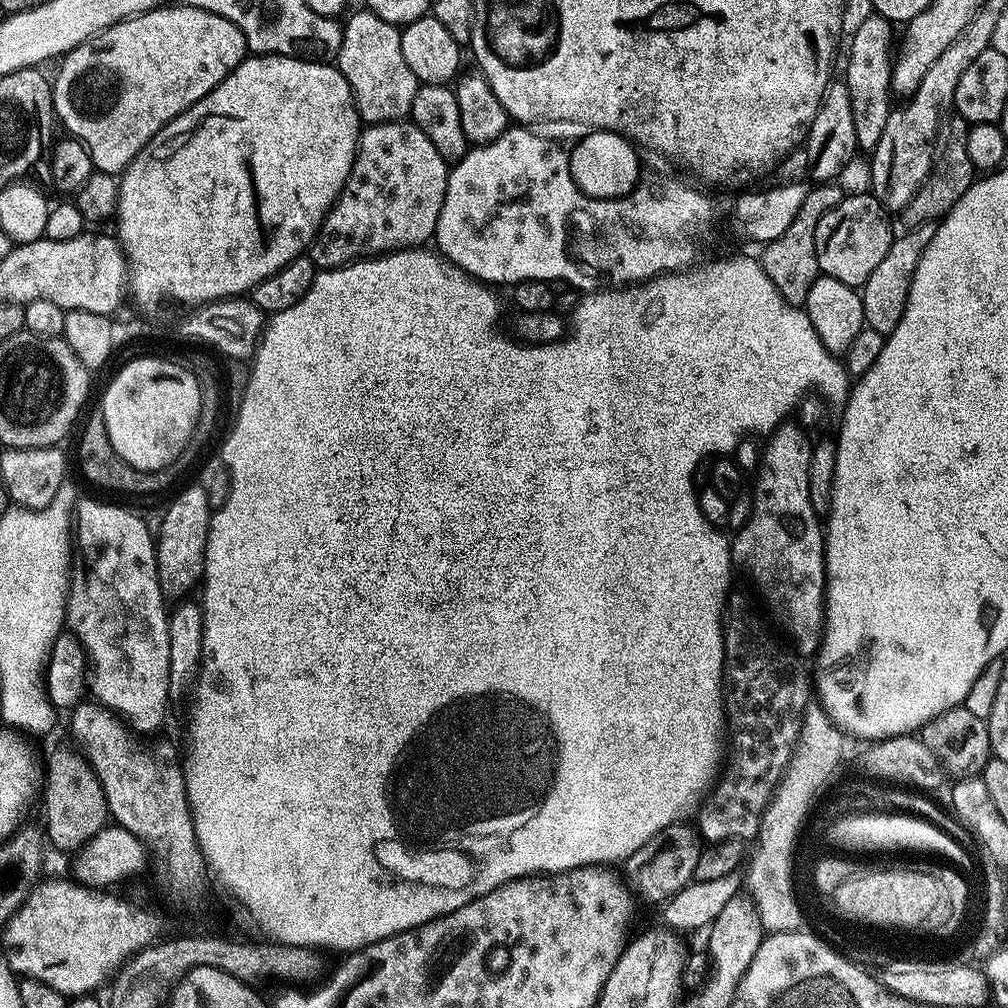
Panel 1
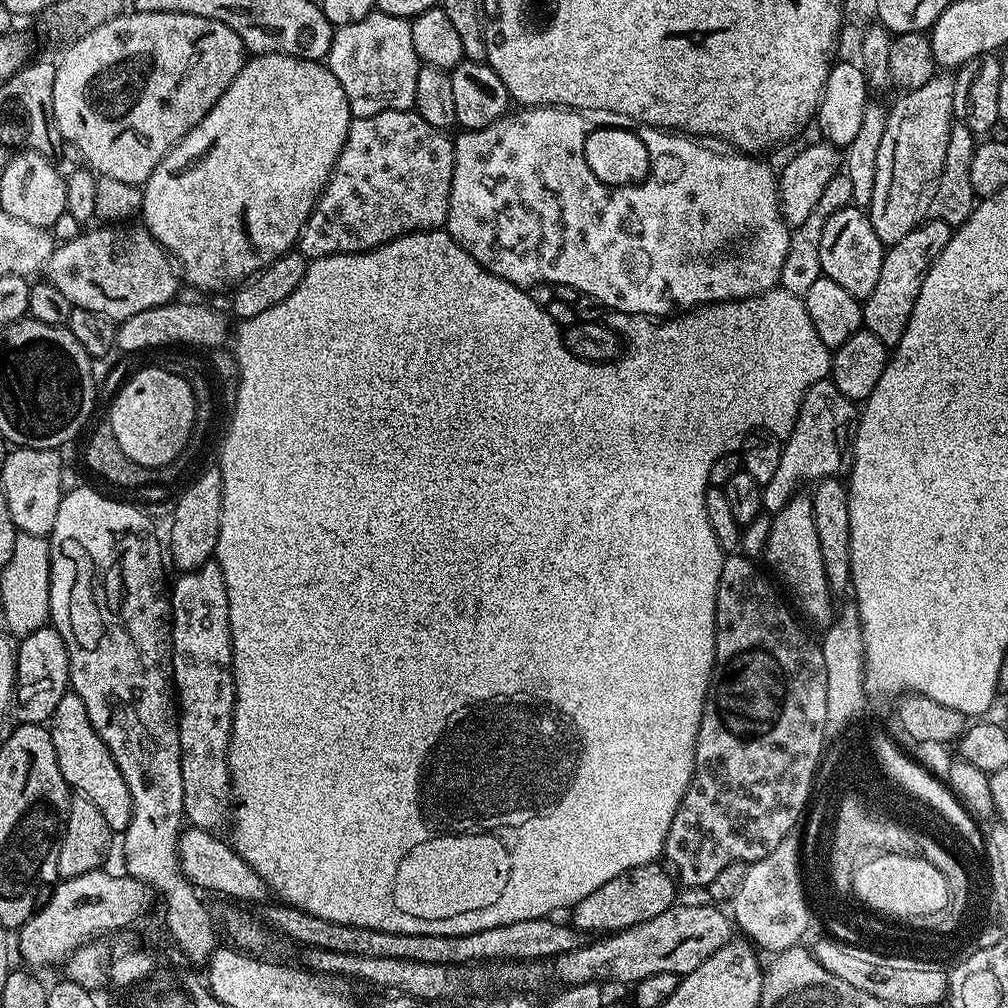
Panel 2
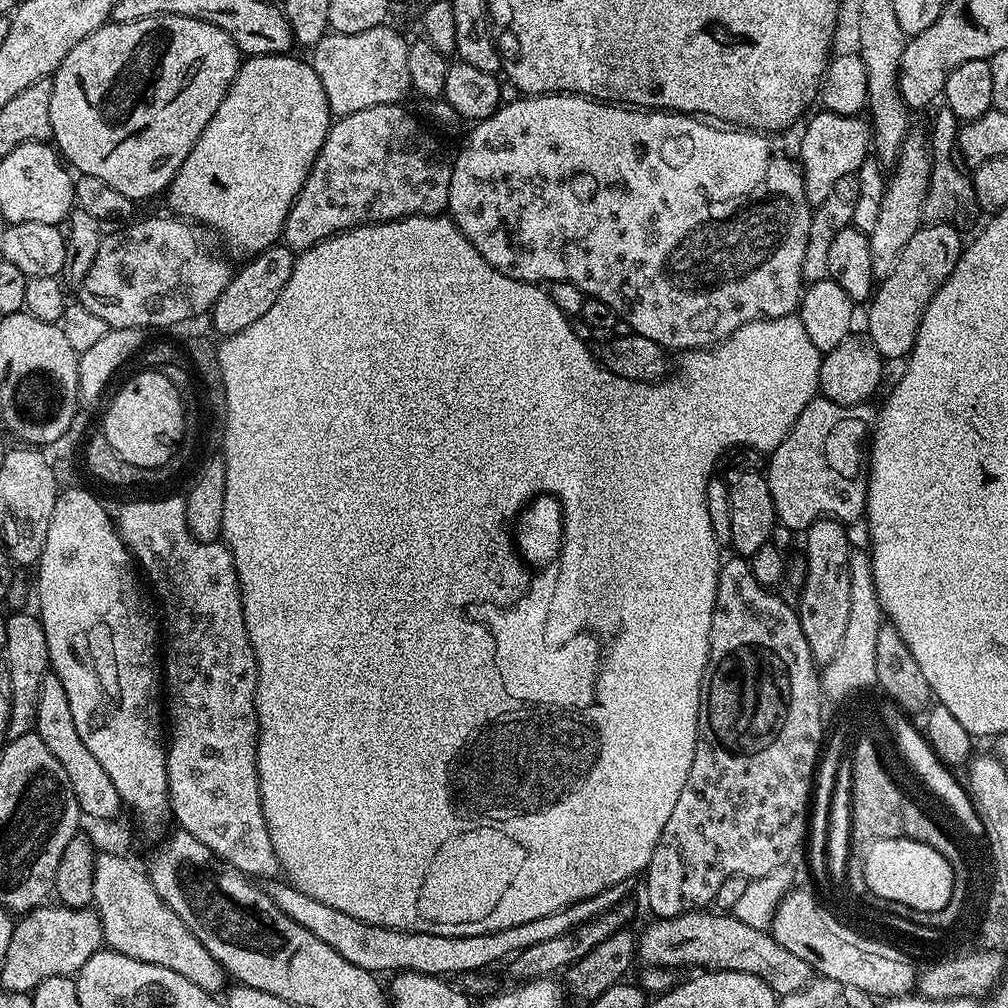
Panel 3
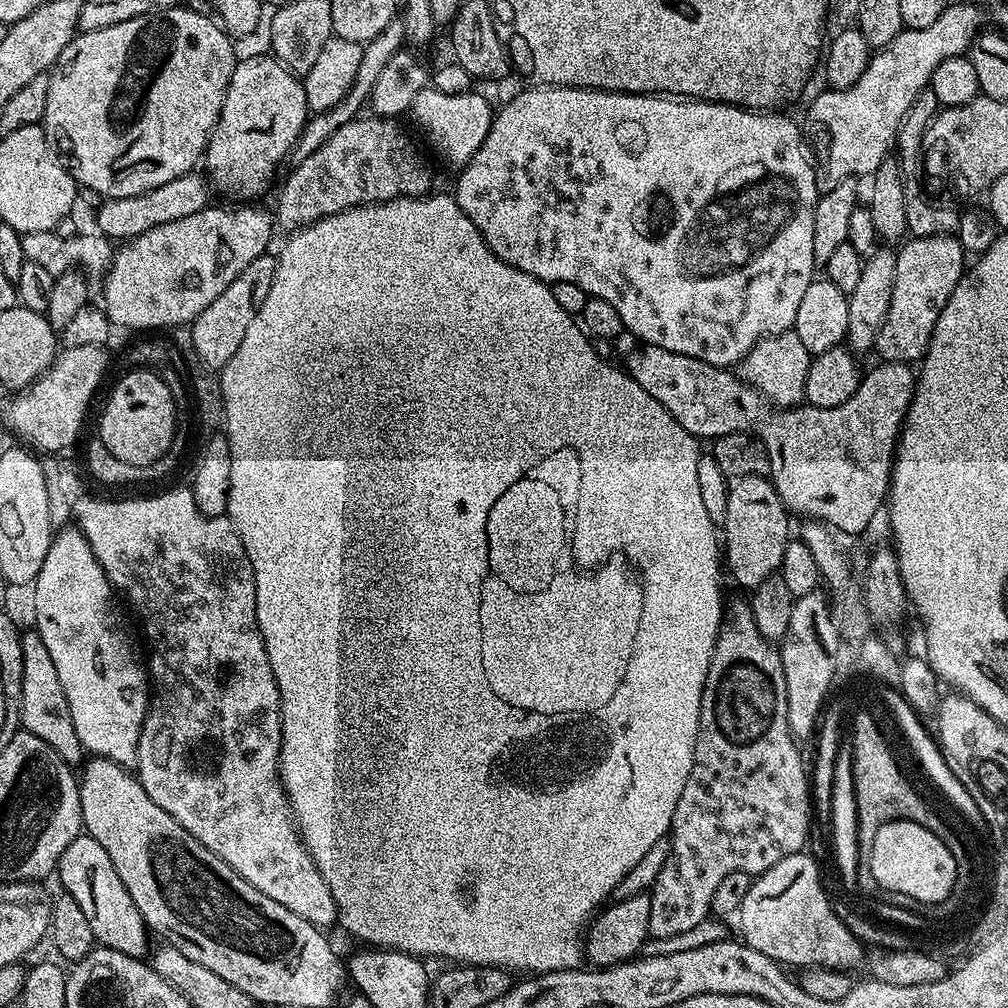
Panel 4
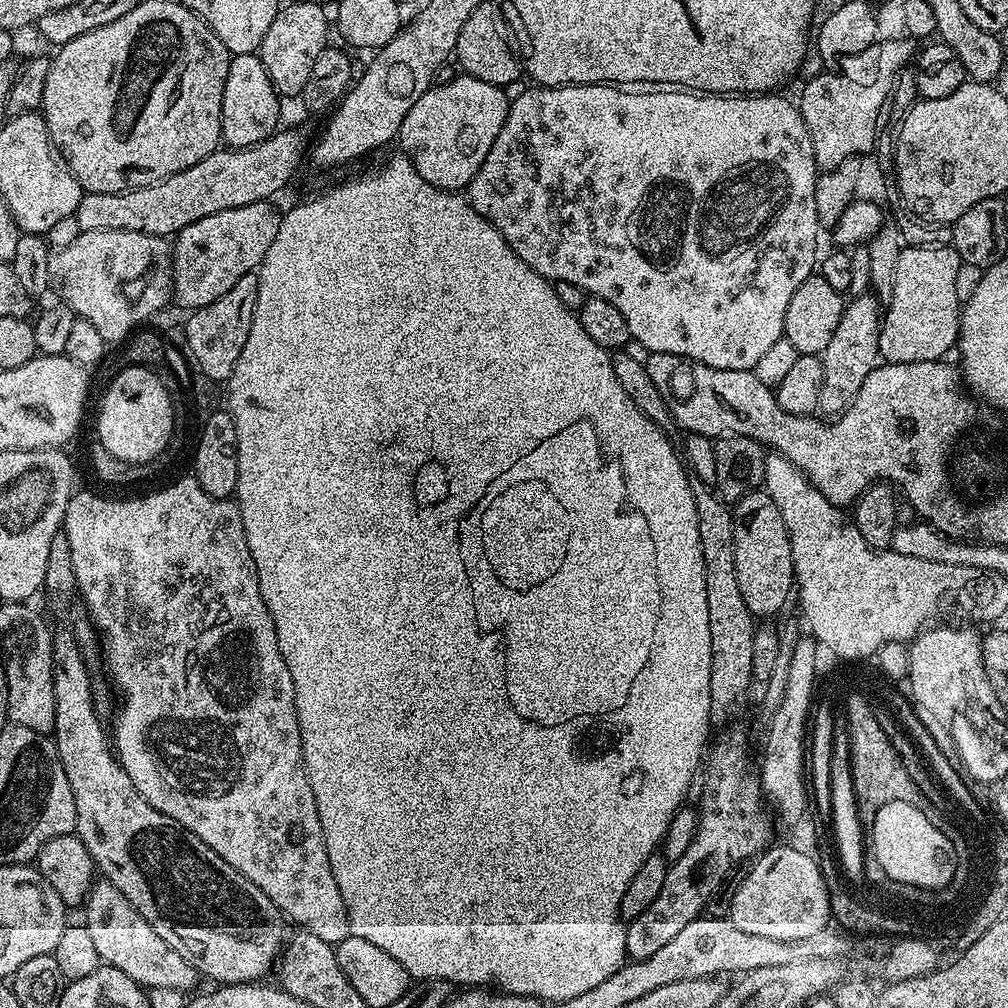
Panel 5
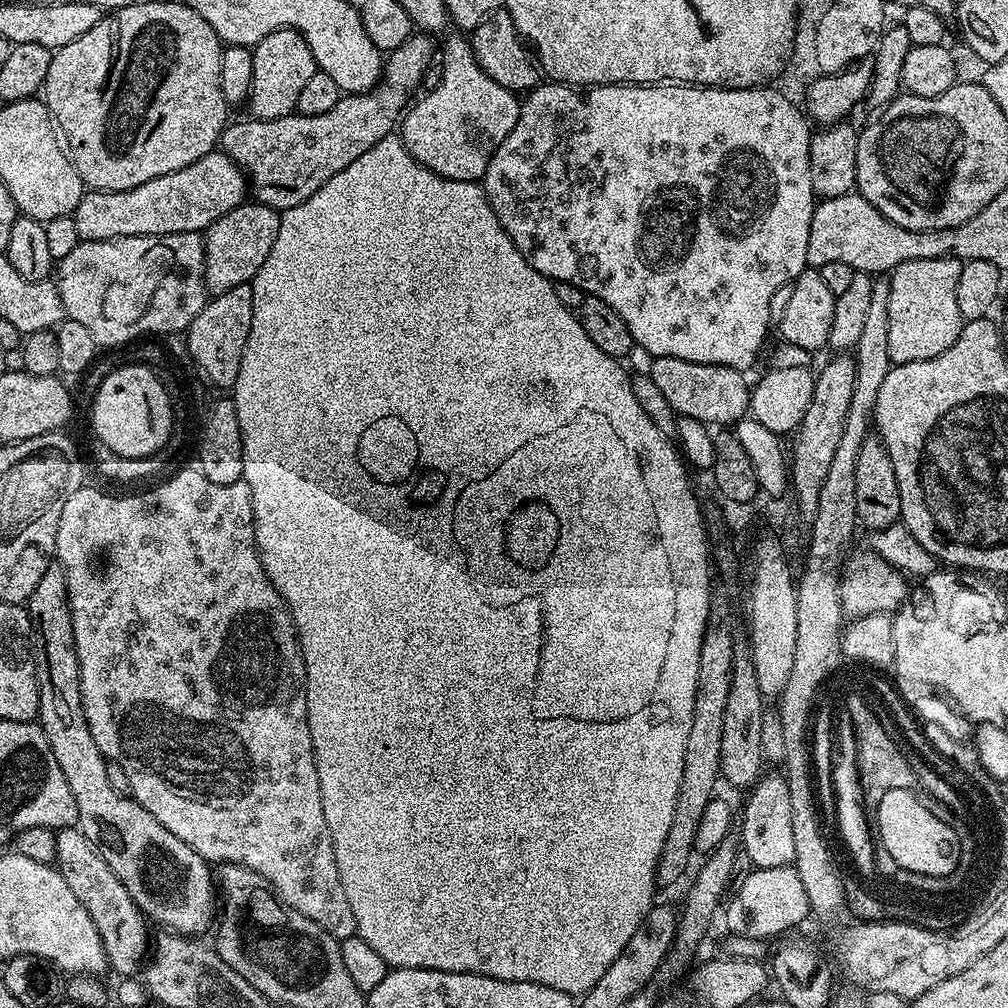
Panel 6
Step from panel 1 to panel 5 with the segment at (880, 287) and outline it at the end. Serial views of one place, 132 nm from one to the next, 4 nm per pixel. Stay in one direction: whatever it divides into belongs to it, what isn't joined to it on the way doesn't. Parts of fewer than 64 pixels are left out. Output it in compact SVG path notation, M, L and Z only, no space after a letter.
M913 244L906 246L902 254L898 254L898 266L894 270L894 294L890 302L883 309L882 323L880 325L880 360L889 364L909 364L910 362L930 362L931 360L944 360L947 352L957 347L960 339L960 314L962 311L962 292L960 296L960 268L962 261L955 248L946 244Z

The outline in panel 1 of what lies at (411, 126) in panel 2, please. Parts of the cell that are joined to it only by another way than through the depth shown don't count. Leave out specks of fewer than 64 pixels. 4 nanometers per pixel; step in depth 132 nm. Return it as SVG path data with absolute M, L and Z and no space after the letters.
M398 120L367 125L360 133L356 157L340 197L329 210L310 245L310 255L317 269L341 268L356 260L367 260L401 250L416 250L427 245L424 243L427 240L429 243L435 237L438 214L442 214L449 171L449 161L444 160L438 150L434 150L434 142L422 134L418 125Z

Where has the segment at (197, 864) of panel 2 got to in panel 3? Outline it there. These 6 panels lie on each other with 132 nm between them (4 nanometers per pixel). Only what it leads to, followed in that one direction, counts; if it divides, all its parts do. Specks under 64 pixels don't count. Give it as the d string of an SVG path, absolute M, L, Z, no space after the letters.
M273 881L273 886L268 886L266 890L274 904L292 921L310 930L316 938L336 950L352 965L373 974L407 971L441 978L458 978L466 972L483 973L488 970L484 968L490 967L491 964L504 959L507 961L530 946L538 946L538 942L550 942L565 936L568 932L575 932L586 922L623 905L624 895L627 894L629 887L627 883L615 884L584 900L574 902L554 914L545 914L543 918L530 918L530 922L522 922L506 930L498 930L490 934L447 936L426 934L422 931L398 931L396 928L384 928L359 922L342 910L336 910L332 906L321 904L316 898L310 898L309 895L298 891L291 883L278 881Z

